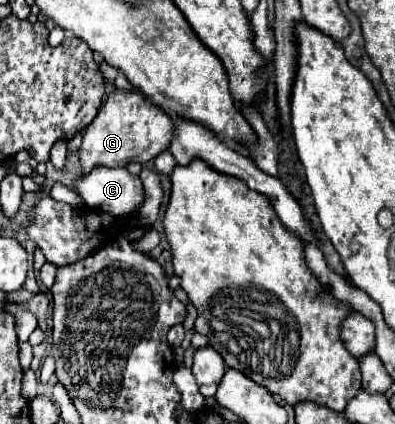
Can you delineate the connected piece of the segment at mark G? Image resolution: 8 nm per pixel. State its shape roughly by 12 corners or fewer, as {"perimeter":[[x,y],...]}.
{"perimeter":[[116,88],[84,130],[82,172],[146,164],[174,120]]}

